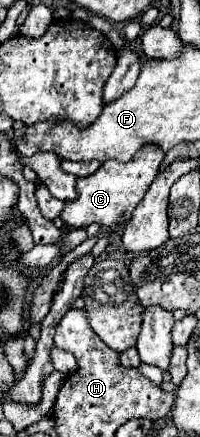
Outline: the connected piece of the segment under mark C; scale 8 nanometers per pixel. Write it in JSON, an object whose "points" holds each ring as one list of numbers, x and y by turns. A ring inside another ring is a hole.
{"points":[[155,145,141,147,131,161,119,163,119,161,105,161,91,177,77,179,77,199,65,201,63,213,59,219,69,227,87,227,91,223,99,225,111,225,115,221,121,221,121,217,129,219,135,205,143,199,149,185,157,177,157,169,163,161,165,153]]}

